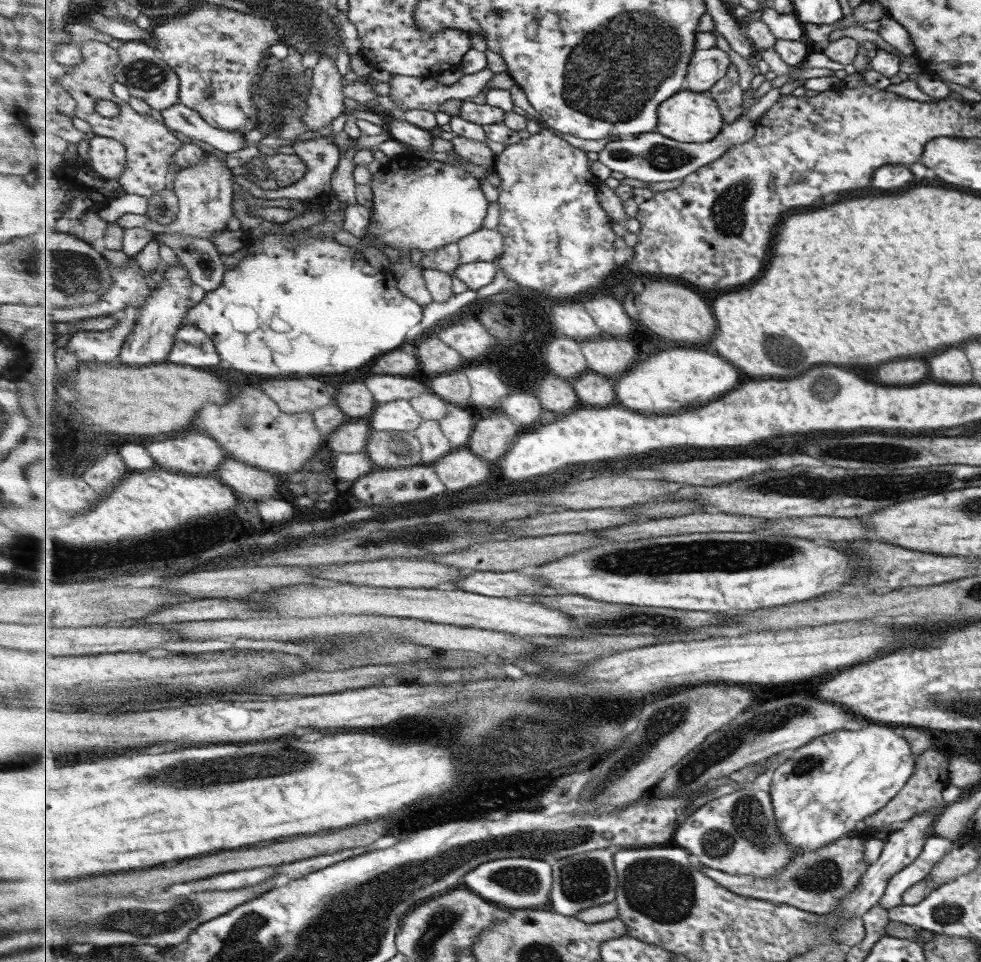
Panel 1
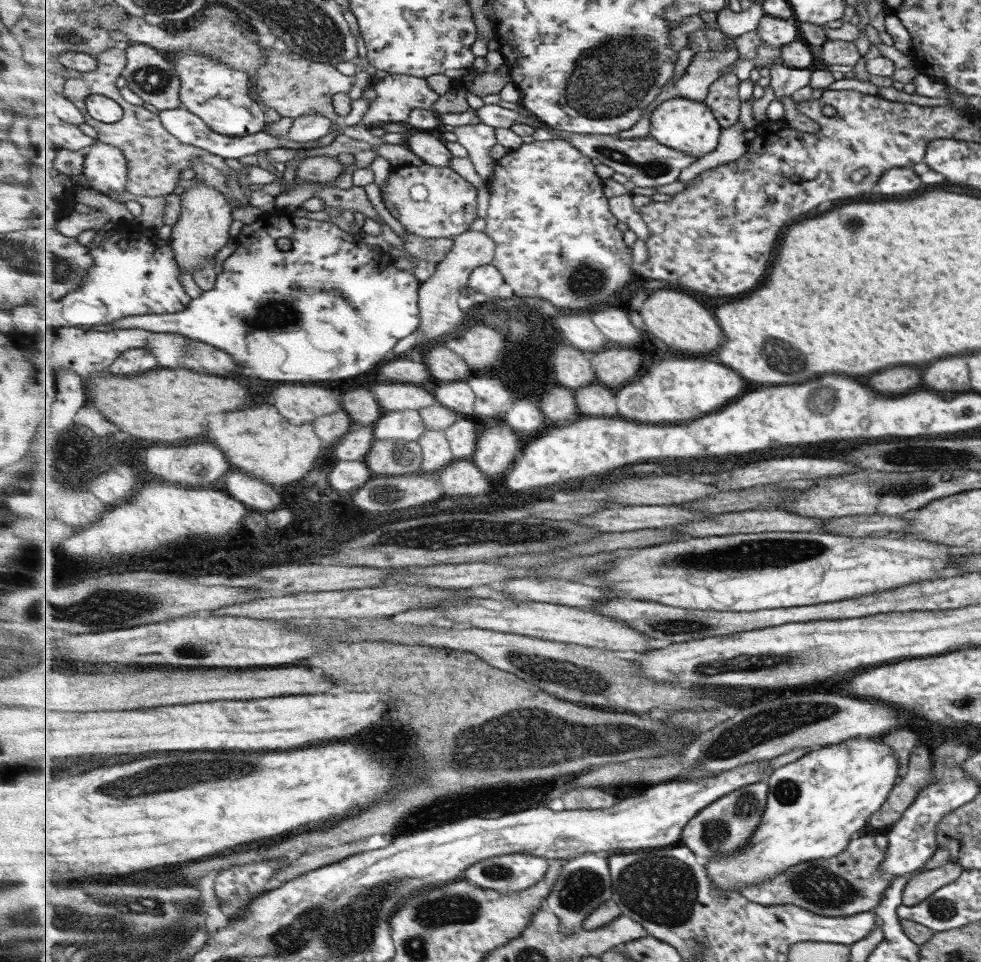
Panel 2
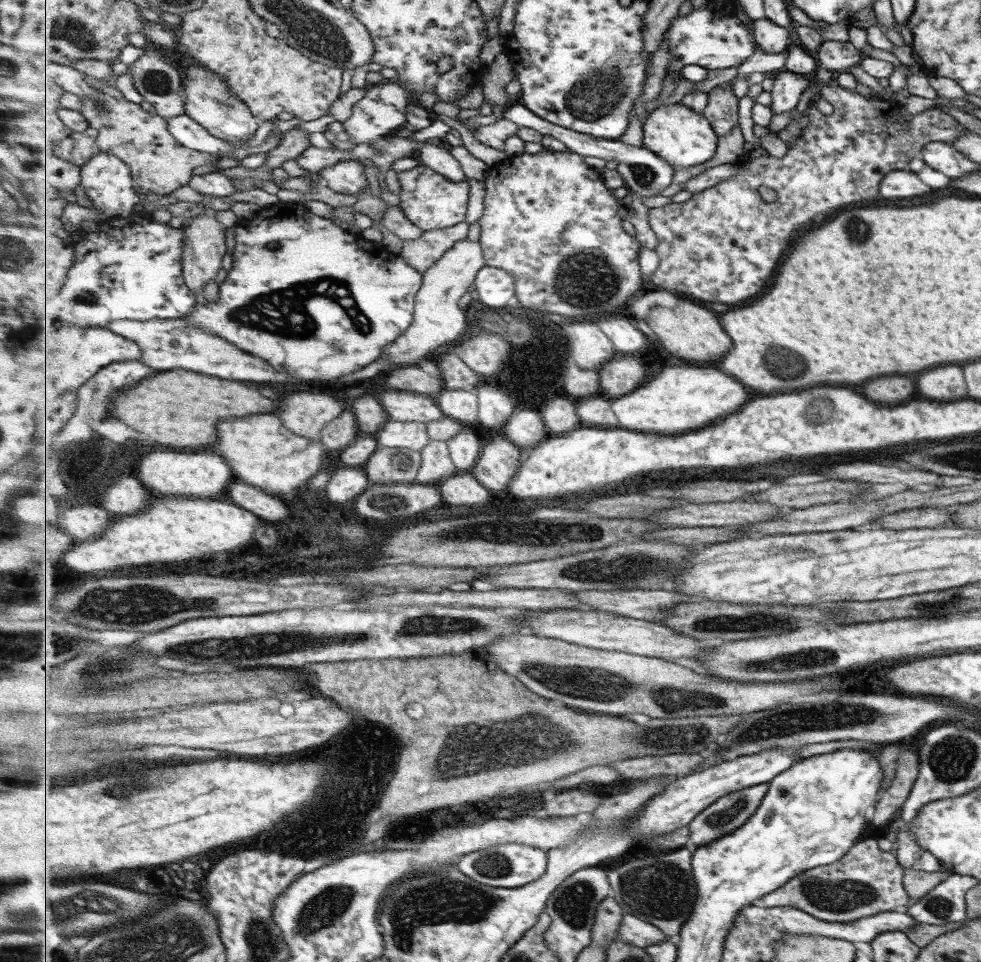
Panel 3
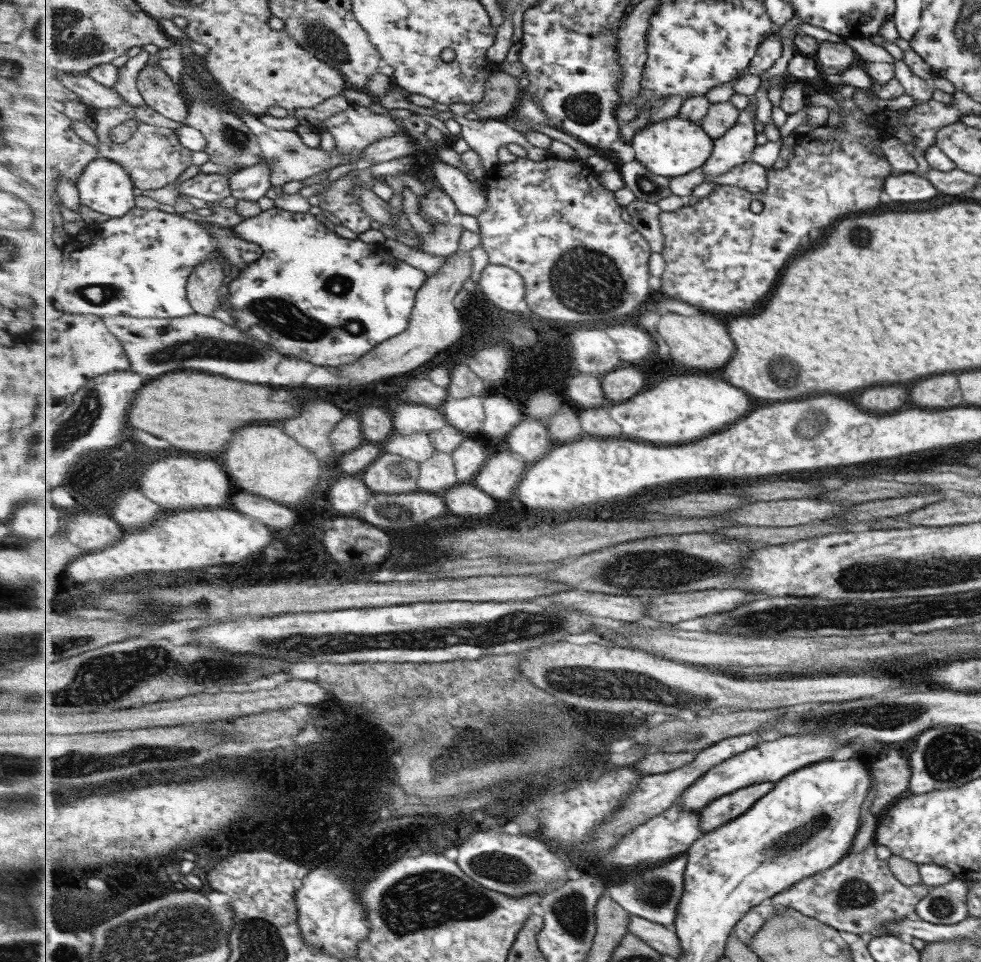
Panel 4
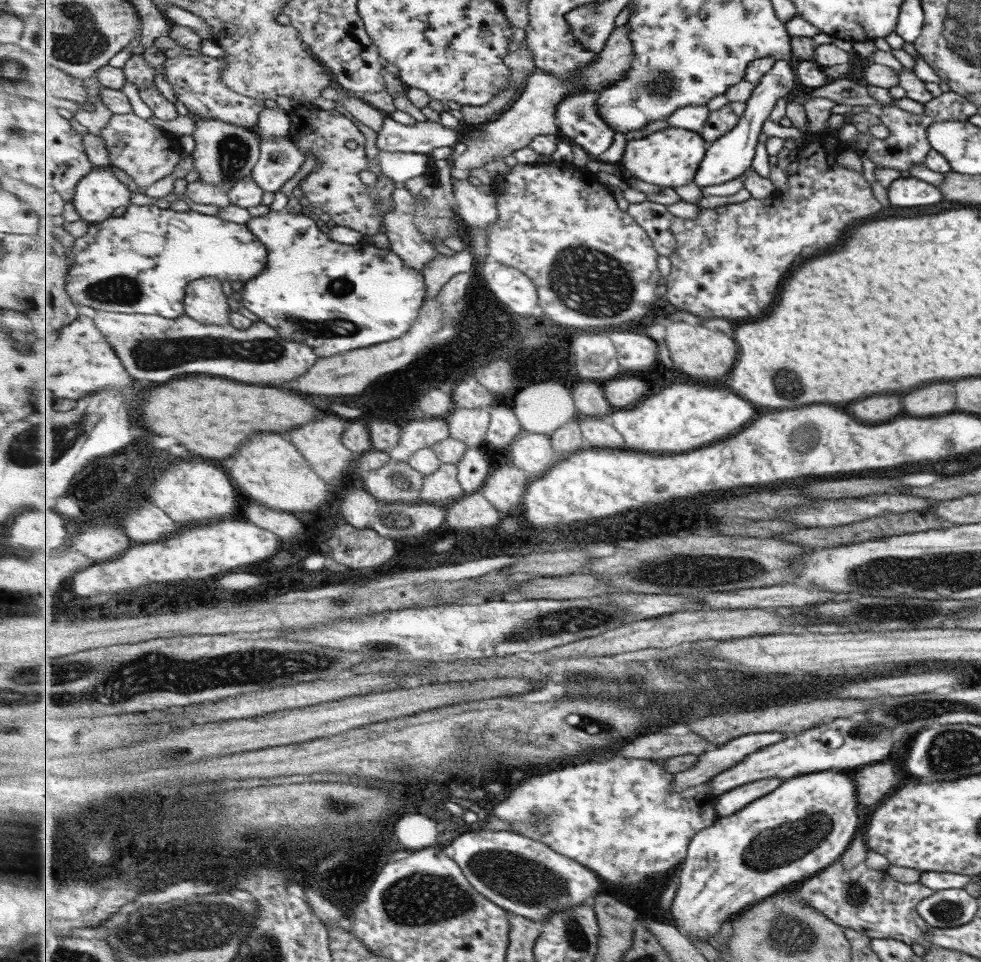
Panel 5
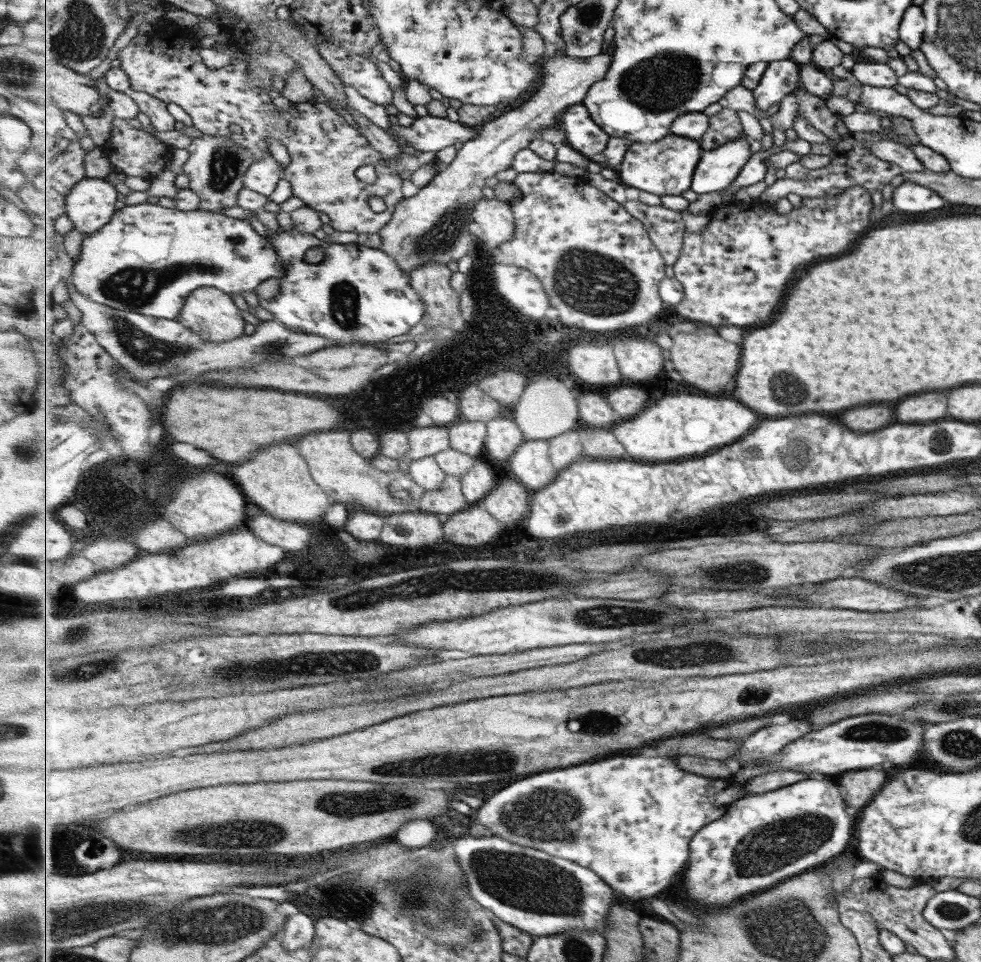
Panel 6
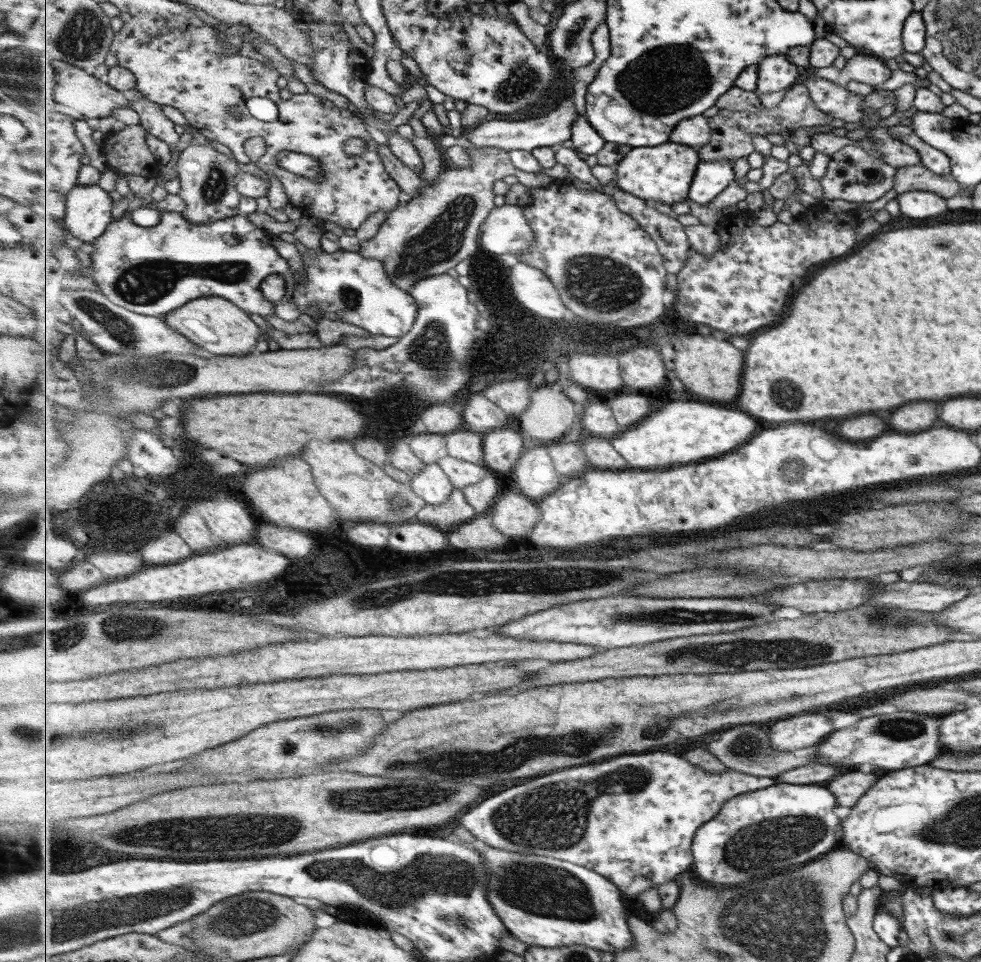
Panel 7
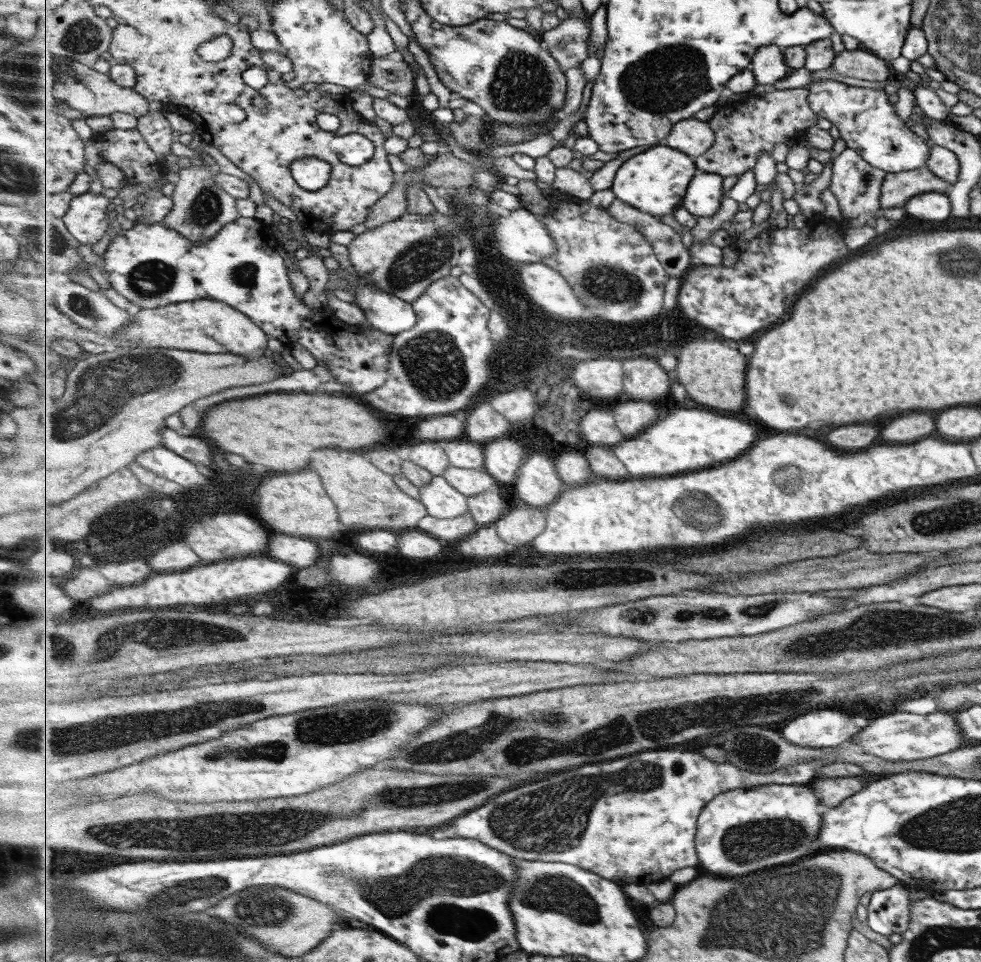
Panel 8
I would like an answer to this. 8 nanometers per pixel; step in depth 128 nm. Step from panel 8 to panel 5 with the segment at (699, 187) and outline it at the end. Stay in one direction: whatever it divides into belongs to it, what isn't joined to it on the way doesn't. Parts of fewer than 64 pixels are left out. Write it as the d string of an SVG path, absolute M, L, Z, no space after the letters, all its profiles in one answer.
M778 60L775 66L763 75L763 78L754 88L751 98L746 102L745 116L739 120L737 127L730 130L725 136L719 137L709 144L706 158L699 167L695 182L702 188L704 186L717 186L729 180L735 180L753 166L755 150L759 144L759 136L764 132L764 124L771 116L773 106L779 98L789 98L791 90L797 84L797 75L794 61Z

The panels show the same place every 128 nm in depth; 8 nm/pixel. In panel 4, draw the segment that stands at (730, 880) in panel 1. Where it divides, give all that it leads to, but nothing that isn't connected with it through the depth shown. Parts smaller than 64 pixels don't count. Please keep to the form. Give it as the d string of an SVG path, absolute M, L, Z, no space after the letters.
M872 843L861 852L847 854L831 868L803 878L786 891L770 898L770 901L773 905L793 908L802 912L803 916L809 916L831 928L851 932L859 937L881 931L881 935L901 938L899 935L891 935L884 928L884 924L895 919L919 919L914 908L928 893L929 887L922 883L911 886L901 884L891 874L886 860L877 858L875 849Z

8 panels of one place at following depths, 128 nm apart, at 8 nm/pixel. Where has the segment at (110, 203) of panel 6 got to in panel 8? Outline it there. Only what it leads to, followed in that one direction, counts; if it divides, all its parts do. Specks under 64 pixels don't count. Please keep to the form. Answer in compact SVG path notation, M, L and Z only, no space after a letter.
M91 191L74 196L63 218L70 235L81 245L97 244L107 234L111 220L107 217L107 206L111 202L113 200L102 193L93 194Z

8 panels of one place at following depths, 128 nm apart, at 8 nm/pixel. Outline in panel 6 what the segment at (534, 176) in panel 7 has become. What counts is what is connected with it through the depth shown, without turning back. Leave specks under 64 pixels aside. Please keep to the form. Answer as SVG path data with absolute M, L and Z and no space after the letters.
M615 41L609 42L604 46L602 54L591 58L579 58L571 56L553 57L543 61L543 84L527 99L521 106L511 109L508 113L498 117L494 121L489 121L480 126L480 131L475 138L469 139L462 143L462 147L455 153L454 158L447 166L435 175L435 178L420 191L403 200L395 209L393 218L385 228L378 233L378 242L381 244L385 252L394 256L399 262L399 268L405 269L409 274L413 273L415 268L423 266L423 264L449 264L461 256L469 254L475 250L478 245L477 238L473 232L469 230L469 224L473 224L474 206L477 201L483 198L483 186L485 186L485 178L497 176L497 172L512 168L514 158L525 148L529 148L538 132L542 128L551 127L566 110L573 105L583 103L587 93L596 82L606 78L610 72L612 62L614 62Z

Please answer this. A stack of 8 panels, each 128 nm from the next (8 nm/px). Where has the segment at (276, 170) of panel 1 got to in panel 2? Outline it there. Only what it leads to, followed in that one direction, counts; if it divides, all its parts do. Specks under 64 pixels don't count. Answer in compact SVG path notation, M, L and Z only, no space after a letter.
M308 156L298 162L295 178L312 182L337 182L344 175L346 166L333 156Z

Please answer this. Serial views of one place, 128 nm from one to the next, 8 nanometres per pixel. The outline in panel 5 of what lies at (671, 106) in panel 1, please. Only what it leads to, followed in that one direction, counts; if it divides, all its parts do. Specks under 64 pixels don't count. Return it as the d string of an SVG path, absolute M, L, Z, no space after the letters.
M668 127L649 136L627 142L621 161L630 176L651 184L677 188L695 180L699 167L706 158L708 147L709 143L701 132L698 133L685 127Z

